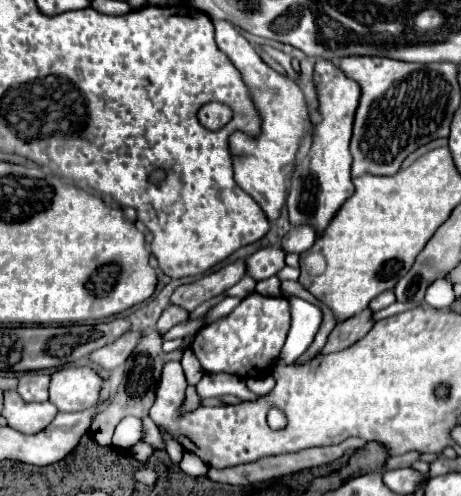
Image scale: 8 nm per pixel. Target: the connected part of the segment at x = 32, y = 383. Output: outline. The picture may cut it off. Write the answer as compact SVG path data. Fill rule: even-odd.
M26 372L20 376L16 392L26 402L44 402L44 400L48 400L48 384L50 384L50 374Z

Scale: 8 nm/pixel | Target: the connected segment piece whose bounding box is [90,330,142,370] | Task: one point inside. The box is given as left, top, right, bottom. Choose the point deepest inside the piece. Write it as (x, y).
(117, 353)

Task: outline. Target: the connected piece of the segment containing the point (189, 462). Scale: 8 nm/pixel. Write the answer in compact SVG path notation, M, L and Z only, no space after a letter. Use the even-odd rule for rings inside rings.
M186 454L180 462L180 468L192 476L192 478L198 478L198 476L206 476L208 474L208 466L198 458L198 456L192 456L192 454Z

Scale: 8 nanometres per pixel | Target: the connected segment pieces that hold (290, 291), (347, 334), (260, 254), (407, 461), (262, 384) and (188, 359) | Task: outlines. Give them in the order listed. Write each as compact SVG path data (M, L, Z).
M282 281L281 290L286 298L296 296L296 298L302 298L302 300L308 300L308 302L316 304L316 300L312 300L312 296L308 296L308 292L304 292L304 288L300 288L300 282L298 281Z
M366 308L364 312L360 312L360 316L354 316L352 320L344 320L344 324L336 324L328 336L326 346L322 348L322 354L340 352L340 350L352 346L354 342L358 342L372 328L370 316L372 316L372 312Z
M278 246L260 248L246 260L246 274L252 276L256 282L266 280L270 276L276 276L284 266L284 252Z
M406 452L406 454L400 454L400 456L392 456L392 458L388 458L386 468L388 470L392 470L392 468L404 468L404 466L414 464L418 458L420 458L420 452Z
M272 376L250 378L250 380L246 380L246 386L248 386L248 390L252 390L254 394L264 396L264 394L268 394L268 392L274 388L274 378L272 378Z
M186 350L184 356L182 356L182 368L186 372L186 378L188 378L188 384L196 386L200 382L200 378L204 376L204 370L200 368L200 362L194 358L194 352L192 350Z

